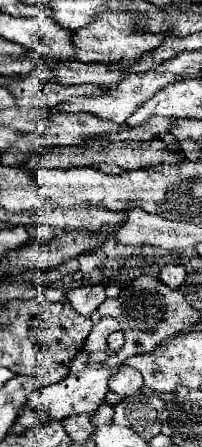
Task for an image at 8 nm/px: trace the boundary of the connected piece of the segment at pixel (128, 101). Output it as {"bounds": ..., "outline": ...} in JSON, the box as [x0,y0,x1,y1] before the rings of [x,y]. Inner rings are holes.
{"bounds":[60,74,164,124],"outline":[[[128,74],[122,82],[106,88],[102,96],[88,98],[70,98],[60,106],[60,112],[90,112],[100,118],[124,124],[128,116],[146,104],[158,90],[164,88],[164,82],[152,80],[142,82],[144,74]]]}

